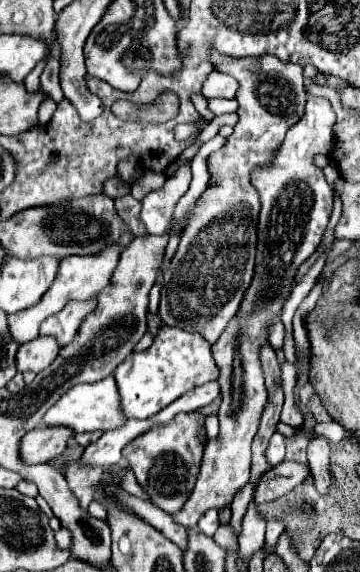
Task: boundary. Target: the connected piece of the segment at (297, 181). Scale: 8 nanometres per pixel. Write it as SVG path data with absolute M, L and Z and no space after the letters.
M307 96L307 106L305 106L305 114L303 118L287 132L275 162L271 168L259 168L253 170L253 184L255 188L261 192L261 214L259 214L259 242L257 242L257 264L255 264L255 276L253 282L243 298L241 310L239 314L233 318L233 322L225 328L225 332L219 336L217 344L213 346L213 358L221 370L219 376L219 384L221 384L221 394L223 394L223 402L219 408L219 424L221 424L221 432L215 440L209 440L205 446L205 456L203 456L203 464L201 464L201 472L195 484L195 490L191 494L191 498L187 500L187 504L183 506L181 512L173 514L175 522L191 528L195 526L195 520L199 520L199 516L203 512L207 512L209 508L223 508L227 506L235 492L245 486L249 482L249 468L251 468L251 440L257 432L259 426L259 418L261 418L261 410L267 398L267 388L265 388L265 380L263 380L263 372L259 366L259 348L263 346L263 342L267 342L267 334L269 334L269 322L273 318L273 314L281 312L281 306L285 302L285 298L291 292L291 284L293 284L293 276L297 272L297 266L301 262L305 262L315 248L321 244L323 234L327 230L331 212L333 212L333 188L331 184L325 180L323 172L313 166L313 156L315 154L327 154L327 150L331 150L333 146L333 126L335 122L335 112L331 110L331 104L325 98L317 98L317 96Z

